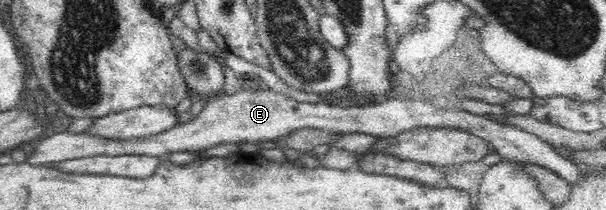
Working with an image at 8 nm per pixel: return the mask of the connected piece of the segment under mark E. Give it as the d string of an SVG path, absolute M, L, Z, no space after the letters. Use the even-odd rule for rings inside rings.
M251 82L243 90L237 88L232 95L225 93L211 100L207 100L198 117L180 125L175 125L165 132L147 136L145 138L129 138L129 140L109 140L100 136L91 136L83 133L68 133L62 127L52 136L45 137L34 145L34 151L26 155L25 163L33 166L45 164L45 162L63 162L73 158L85 158L105 154L107 156L123 156L123 154L143 154L147 156L161 156L165 152L191 152L205 151L217 144L229 144L229 142L252 142L261 141L280 142L286 134L298 128L320 128L328 132L353 134L361 132L371 136L397 136L413 128L454 128L476 134L486 140L506 160L529 163L543 166L561 176L569 184L584 179L583 167L569 159L559 155L555 148L538 136L525 130L513 128L503 123L497 123L479 114L473 114L465 110L439 109L433 104L420 98L404 99L391 97L380 100L379 103L367 105L353 105L341 107L329 103L297 102L293 98L277 93L273 90L263 91L257 82Z

